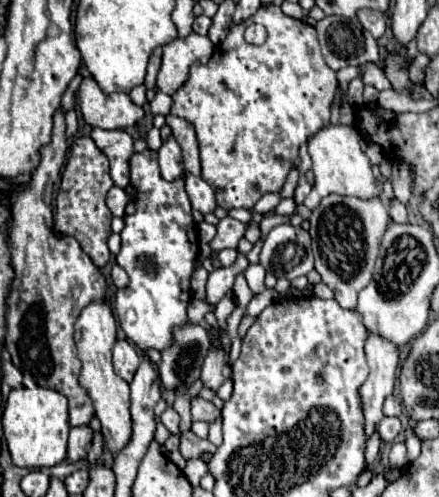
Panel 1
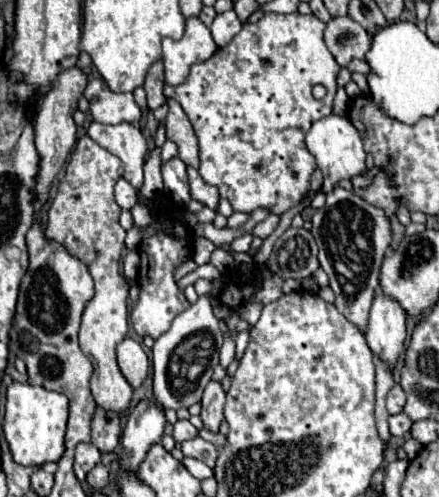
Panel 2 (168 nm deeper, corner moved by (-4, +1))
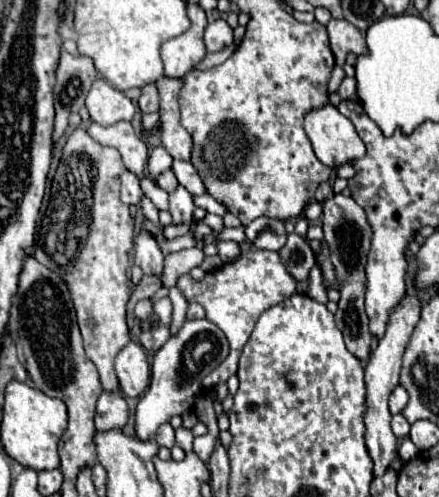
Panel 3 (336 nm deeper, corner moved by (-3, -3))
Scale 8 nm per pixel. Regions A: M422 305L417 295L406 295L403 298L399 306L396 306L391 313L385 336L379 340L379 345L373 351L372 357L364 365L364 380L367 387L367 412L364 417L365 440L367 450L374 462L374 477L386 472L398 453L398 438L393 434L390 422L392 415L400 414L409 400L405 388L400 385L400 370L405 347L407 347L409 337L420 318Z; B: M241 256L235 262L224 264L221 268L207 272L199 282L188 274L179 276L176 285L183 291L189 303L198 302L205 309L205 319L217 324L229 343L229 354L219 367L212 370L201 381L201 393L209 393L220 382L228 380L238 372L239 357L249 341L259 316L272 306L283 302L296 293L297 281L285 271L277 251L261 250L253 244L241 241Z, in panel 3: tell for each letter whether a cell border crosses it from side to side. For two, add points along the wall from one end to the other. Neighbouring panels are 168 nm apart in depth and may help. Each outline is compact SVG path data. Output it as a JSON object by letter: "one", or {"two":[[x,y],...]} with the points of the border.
{"A":{"two":[[399,385],[390,392],[387,398],[387,406],[391,415]]},"B":"one"}

